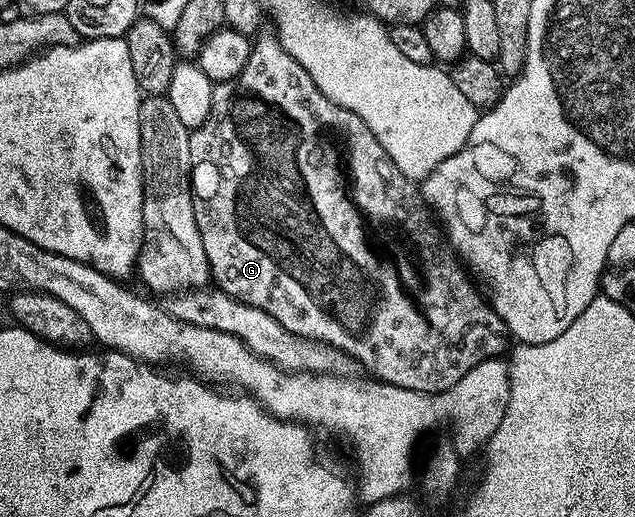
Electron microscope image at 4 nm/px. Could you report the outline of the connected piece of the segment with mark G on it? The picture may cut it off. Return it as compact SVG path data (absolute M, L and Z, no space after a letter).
M271 36L252 45L249 60L236 78L216 82L214 87L213 104L207 119L191 130L191 193L195 196L197 222L201 228L207 260L227 268L228 295L238 298L240 302L248 302L253 308L261 308L261 312L273 316L281 328L299 338L325 342L334 350L343 351L358 365L360 362L365 369L372 370L375 373L372 375L378 381L426 394L448 390L473 368L477 368L477 364L502 355L502 350L508 349L509 331L501 316L497 316L491 303L477 289L476 283L451 249L440 223L424 202L420 187L416 183L414 186L399 171L400 163L387 157L385 148L381 148L377 136L373 136L371 129L364 124L362 115L349 112L326 98L317 84L313 84L309 72L305 72L305 68L301 68L301 64L297 64L297 60L293 60L293 56L289 56L289 52L285 52L285 48Z

